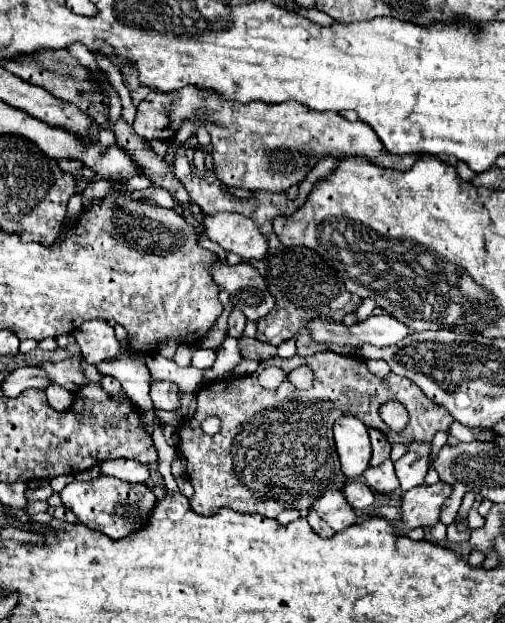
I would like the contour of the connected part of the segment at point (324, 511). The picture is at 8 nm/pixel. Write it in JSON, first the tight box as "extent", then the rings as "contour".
{"extent":[310,490,358,532],"contour":[[[328,490],[328,494],[314,500],[310,510],[316,510],[316,514],[336,532],[352,526],[358,520],[356,512],[352,510],[352,506],[348,506],[340,490]]]}

